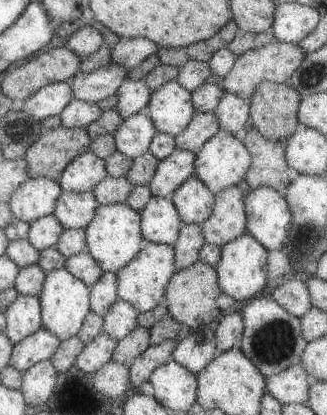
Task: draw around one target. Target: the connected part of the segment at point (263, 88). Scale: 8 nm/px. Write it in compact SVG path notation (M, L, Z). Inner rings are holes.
M263 81L252 91L249 100L248 123L261 137L283 143L297 129L296 111L300 95L292 87L284 83Z

